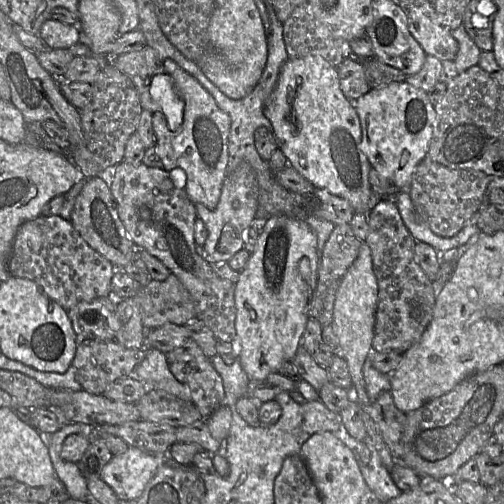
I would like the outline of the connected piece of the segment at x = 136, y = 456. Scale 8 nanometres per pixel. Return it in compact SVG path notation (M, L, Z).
M135 446L129 448L122 454L114 455L103 467L100 478L107 483L115 492L120 502L127 502L140 497L155 475L157 468L166 457L159 457Z

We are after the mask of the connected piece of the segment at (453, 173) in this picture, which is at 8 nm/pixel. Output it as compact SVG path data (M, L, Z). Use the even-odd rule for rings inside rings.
M425 157L418 165L407 191L415 210L430 229L439 236L452 237L479 210L490 181L491 176L482 171L453 169Z

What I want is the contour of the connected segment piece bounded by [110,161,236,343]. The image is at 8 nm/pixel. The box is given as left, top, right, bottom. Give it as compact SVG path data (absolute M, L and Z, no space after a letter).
M125 161L114 167L110 184L118 215L135 247L141 247L150 255L158 258L172 274L176 275L194 301L196 318L203 321L212 330L218 341L231 343L236 337L235 283L219 277L211 262L202 253L202 248L196 244L194 233L198 217L195 205L188 198L185 187L186 173L182 168L166 170L144 164L132 165Z

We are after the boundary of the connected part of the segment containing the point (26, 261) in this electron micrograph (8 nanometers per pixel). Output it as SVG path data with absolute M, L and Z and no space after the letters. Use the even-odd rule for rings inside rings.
M59 215L39 216L24 222L14 238L7 267L11 277L33 281L47 296L66 310L71 309L79 302L109 296L112 293L111 280L116 272L116 267L81 237L70 220Z

